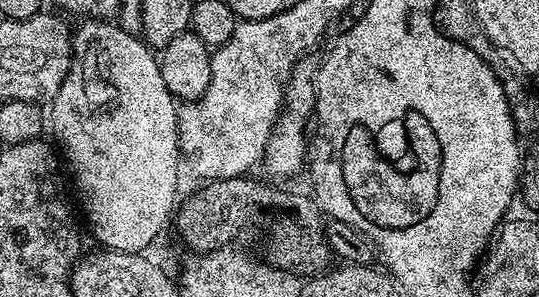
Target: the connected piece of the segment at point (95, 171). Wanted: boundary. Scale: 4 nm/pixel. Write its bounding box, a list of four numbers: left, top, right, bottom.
[50,20,182,254]

